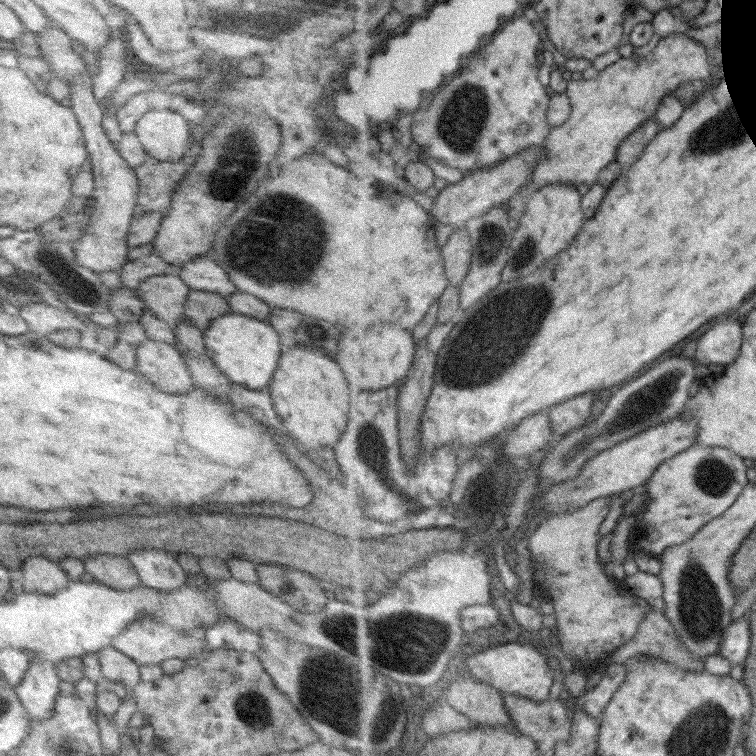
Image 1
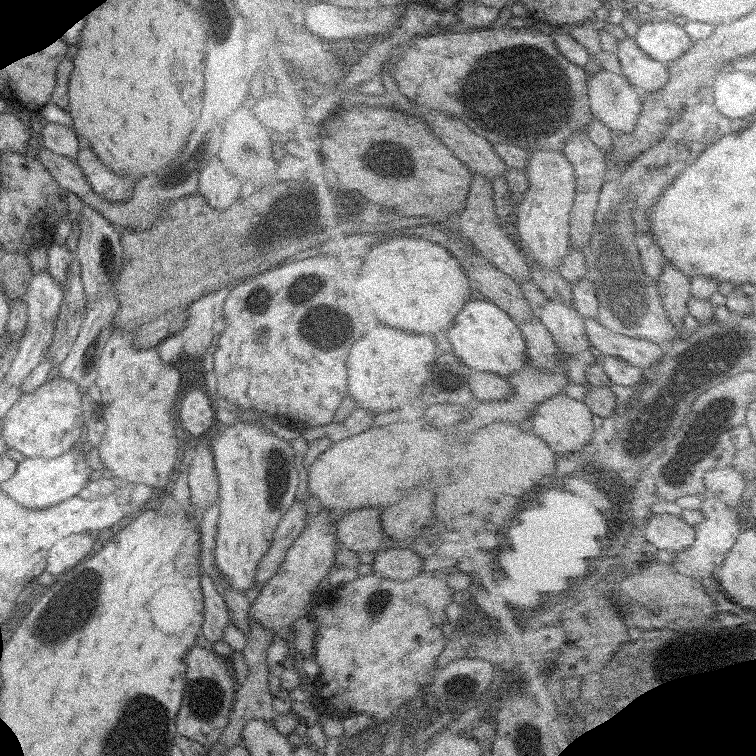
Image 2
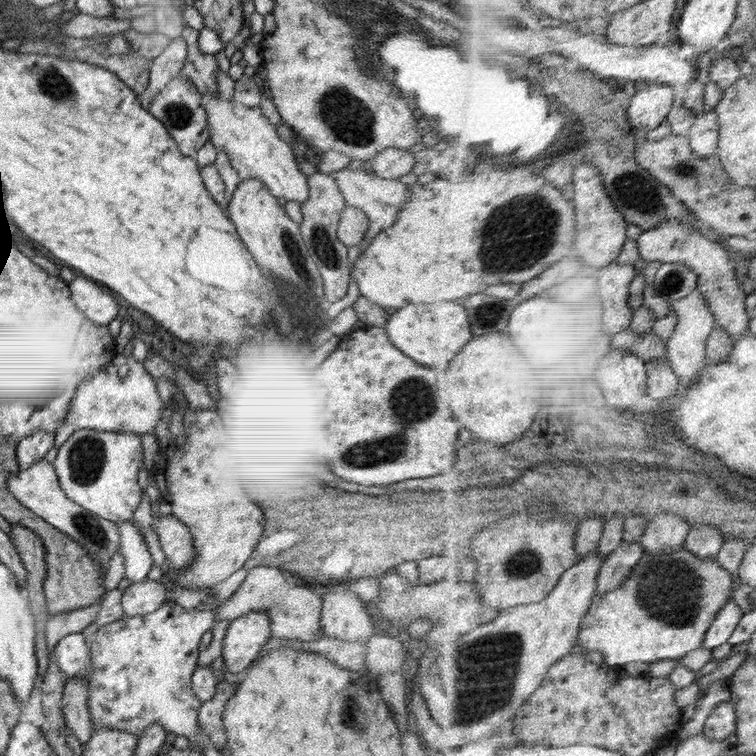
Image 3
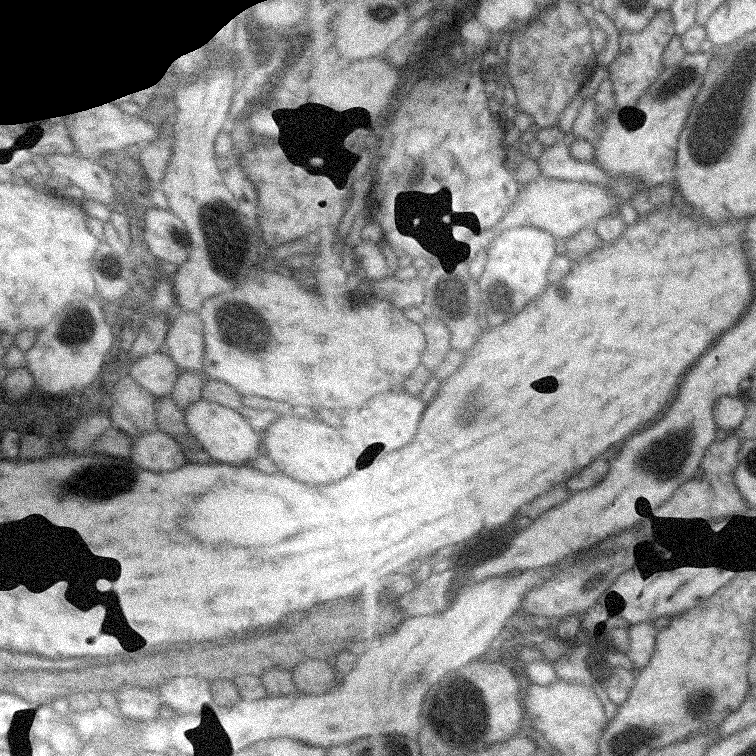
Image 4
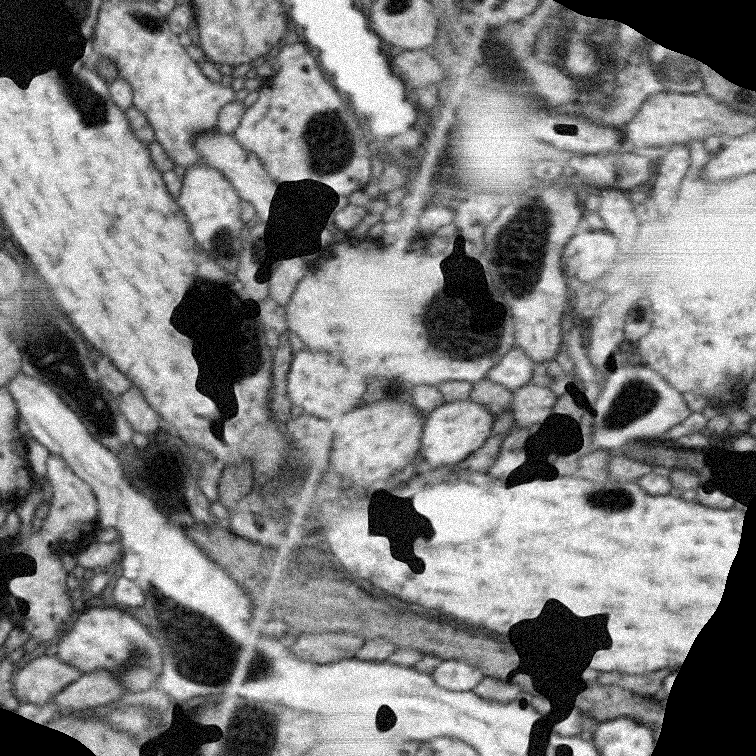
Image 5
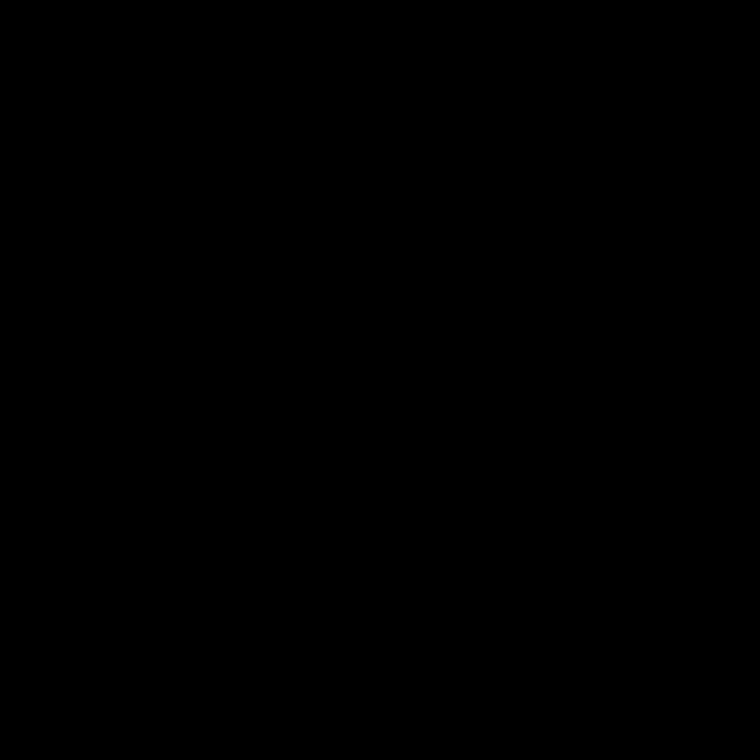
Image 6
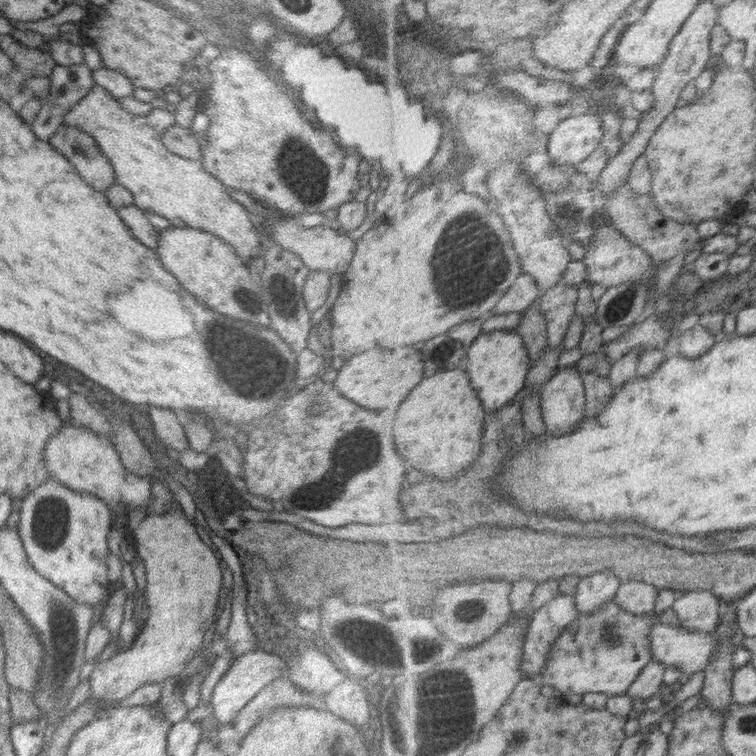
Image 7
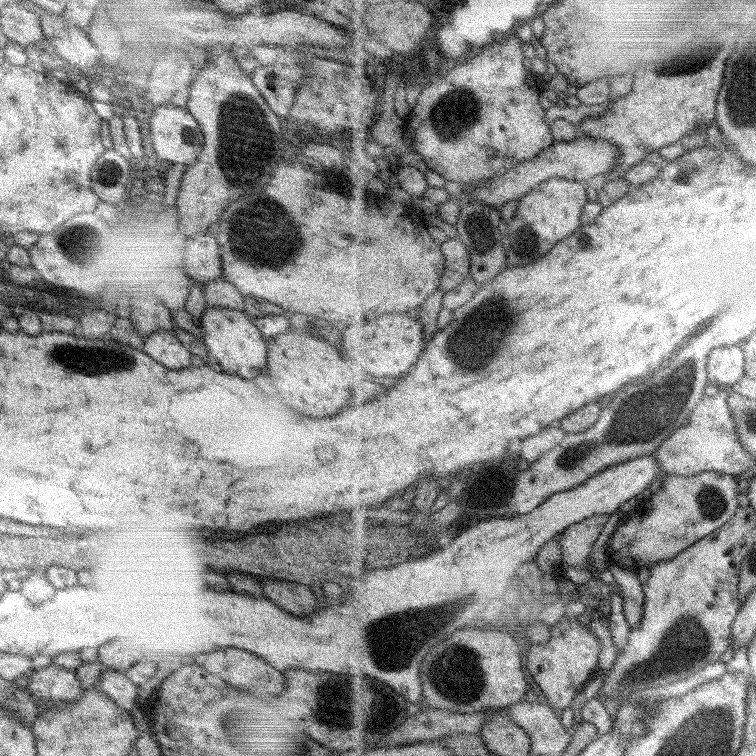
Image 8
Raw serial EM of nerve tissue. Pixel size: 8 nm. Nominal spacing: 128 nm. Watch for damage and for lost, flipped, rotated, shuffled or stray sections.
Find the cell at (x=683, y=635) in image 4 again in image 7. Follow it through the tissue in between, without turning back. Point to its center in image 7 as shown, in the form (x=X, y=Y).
(x=64, y=629)

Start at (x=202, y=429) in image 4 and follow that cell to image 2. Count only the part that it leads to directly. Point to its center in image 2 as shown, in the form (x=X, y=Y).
(x=488, y=334)

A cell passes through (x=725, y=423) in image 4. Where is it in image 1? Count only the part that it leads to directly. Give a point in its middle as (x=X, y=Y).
(x=720, y=344)

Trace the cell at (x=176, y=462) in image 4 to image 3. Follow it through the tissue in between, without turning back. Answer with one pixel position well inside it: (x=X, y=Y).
(x=624, y=378)

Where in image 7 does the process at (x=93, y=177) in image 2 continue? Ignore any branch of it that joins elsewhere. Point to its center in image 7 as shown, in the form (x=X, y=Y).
(x=250, y=672)

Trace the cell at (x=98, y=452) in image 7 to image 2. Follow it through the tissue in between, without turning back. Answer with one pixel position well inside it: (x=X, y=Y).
(x=40, y=483)

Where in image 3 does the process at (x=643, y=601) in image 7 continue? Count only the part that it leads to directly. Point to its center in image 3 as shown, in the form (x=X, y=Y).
(x=706, y=543)

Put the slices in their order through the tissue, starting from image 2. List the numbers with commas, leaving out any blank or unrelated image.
2, 3, 7, 1, 5, 8, 4

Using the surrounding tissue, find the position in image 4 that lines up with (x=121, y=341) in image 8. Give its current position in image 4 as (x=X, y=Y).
(x=108, y=457)

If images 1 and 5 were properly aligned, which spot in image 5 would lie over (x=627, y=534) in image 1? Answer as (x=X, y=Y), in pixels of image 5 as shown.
(x=26, y=477)

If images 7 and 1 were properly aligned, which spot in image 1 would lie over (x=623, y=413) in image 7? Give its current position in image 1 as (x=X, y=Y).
(x=92, y=387)

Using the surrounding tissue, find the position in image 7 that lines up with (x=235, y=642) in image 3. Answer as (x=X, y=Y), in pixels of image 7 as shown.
(x=217, y=700)

